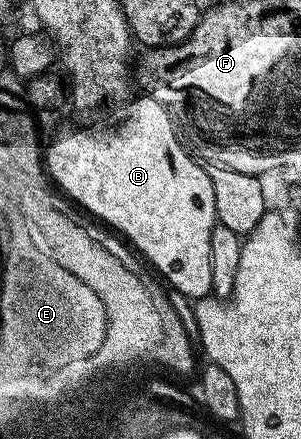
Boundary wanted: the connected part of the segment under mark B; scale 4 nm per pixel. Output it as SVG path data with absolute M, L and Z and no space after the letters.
M138 96L131 103L119 129L64 130L50 146L45 146L44 168L51 182L77 208L125 238L153 266L159 278L167 277L171 290L179 289L189 299L207 296L212 290L210 252L216 224L212 179L209 172L201 169L182 146L174 130L174 121L170 118L171 110L154 97Z

